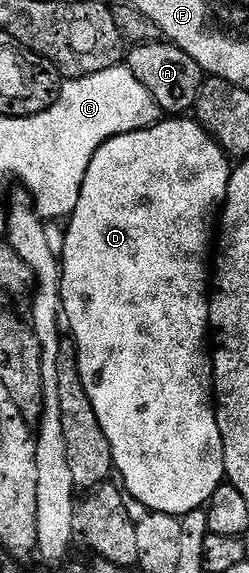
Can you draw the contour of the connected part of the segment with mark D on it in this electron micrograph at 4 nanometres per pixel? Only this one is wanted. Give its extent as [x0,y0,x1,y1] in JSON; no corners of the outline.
[60,118,233,518]

